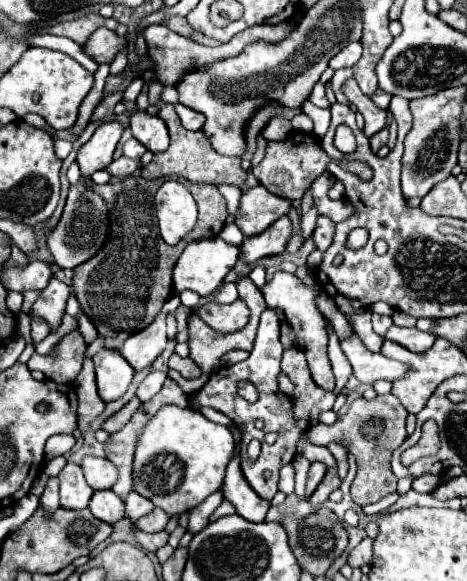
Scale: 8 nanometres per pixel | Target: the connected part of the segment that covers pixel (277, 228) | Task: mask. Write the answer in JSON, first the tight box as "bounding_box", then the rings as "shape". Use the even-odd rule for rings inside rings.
{"bounding_box":[241,215,291,263],"shape":[[[283,215],[275,223],[271,223],[261,235],[245,237],[241,245],[241,257],[245,263],[255,263],[263,257],[279,255],[285,251],[289,237],[291,237],[291,221],[287,215]]]}

